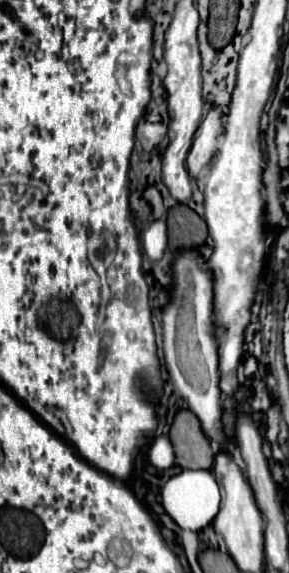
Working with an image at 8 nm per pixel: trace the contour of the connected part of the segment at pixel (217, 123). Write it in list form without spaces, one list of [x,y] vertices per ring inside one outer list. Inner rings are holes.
[[[212,105],[210,111],[204,115],[200,127],[194,133],[194,145],[186,157],[186,167],[190,169],[190,177],[198,177],[202,169],[208,165],[210,157],[216,151],[216,139],[222,133],[222,109]]]

